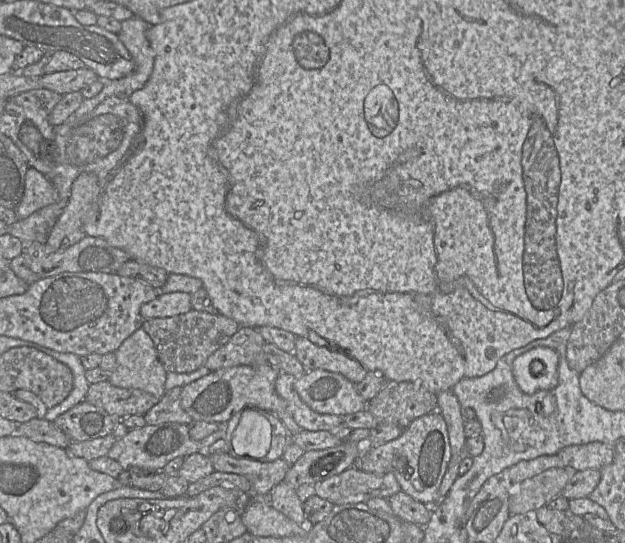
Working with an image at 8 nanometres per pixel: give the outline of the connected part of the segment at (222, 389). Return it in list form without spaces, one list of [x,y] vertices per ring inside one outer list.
[[[266,363],[257,366],[240,365],[211,371],[209,374],[182,387],[181,404],[193,421],[227,424],[238,412],[252,407],[277,416],[290,431],[297,434],[301,428],[290,414],[287,402],[278,395],[275,384],[279,369]]]

